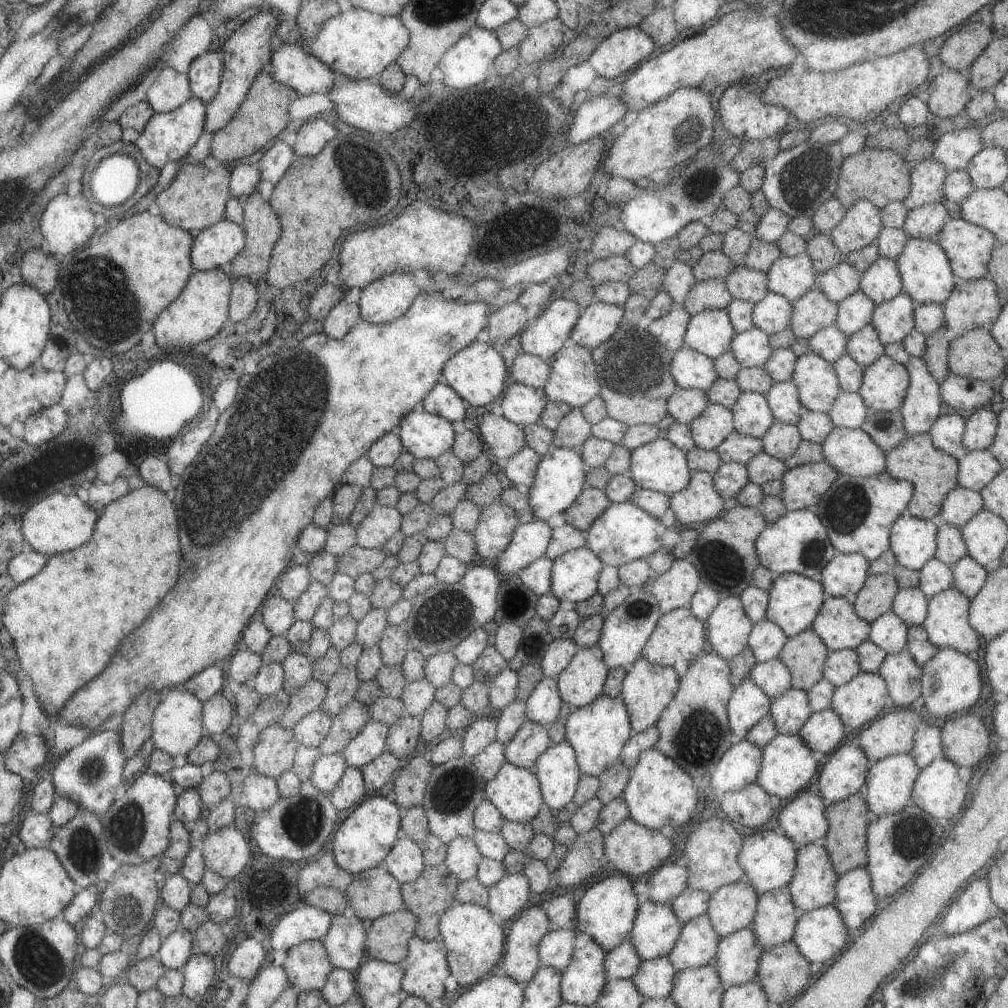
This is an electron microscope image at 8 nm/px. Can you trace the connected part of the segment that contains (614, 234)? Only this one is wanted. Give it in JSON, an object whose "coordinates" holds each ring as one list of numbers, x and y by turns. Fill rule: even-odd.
{"coordinates":[[613,227,600,228,591,239,590,253,595,259,622,255,636,240,623,230]]}

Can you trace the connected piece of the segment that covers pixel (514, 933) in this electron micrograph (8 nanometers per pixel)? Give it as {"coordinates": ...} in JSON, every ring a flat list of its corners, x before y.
{"coordinates":[[525,906,513,918,505,935,504,951,492,973,518,983,527,982,541,966,536,948,549,931,549,919,543,908]]}

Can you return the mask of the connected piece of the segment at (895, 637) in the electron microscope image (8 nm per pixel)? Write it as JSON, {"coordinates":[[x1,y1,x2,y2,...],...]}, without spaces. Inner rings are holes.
{"coordinates":[[890,610,869,623,867,640,886,654,903,650,908,627]]}

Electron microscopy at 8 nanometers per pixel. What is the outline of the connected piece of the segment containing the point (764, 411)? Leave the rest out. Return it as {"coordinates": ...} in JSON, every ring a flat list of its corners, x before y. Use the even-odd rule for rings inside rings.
{"coordinates":[[743,391,730,409,732,427,742,435,760,438,774,421,765,397,753,391]]}

